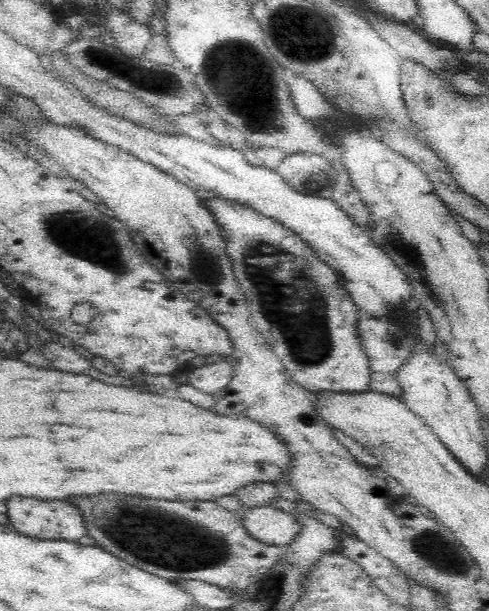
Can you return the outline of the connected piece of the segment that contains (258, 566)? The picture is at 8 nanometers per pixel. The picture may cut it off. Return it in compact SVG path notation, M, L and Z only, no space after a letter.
M122 493L72 497L70 503L82 511L88 535L98 541L98 547L130 565L171 581L194 579L241 595L258 577L283 561L281 548L258 541L246 531L238 507L234 507L236 511L226 511L214 501L166 501Z

